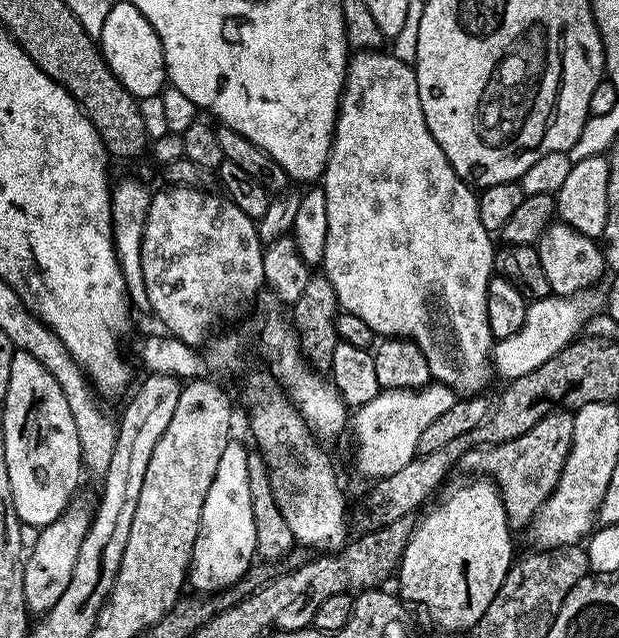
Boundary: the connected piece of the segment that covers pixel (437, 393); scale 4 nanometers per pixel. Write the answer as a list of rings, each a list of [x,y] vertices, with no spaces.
[[[428,384],[421,390],[380,390],[369,404],[354,411],[349,422],[349,434],[355,437],[356,468],[370,480],[400,472],[417,455],[421,432],[425,432],[441,412],[449,412],[456,401],[454,390],[438,384]]]

